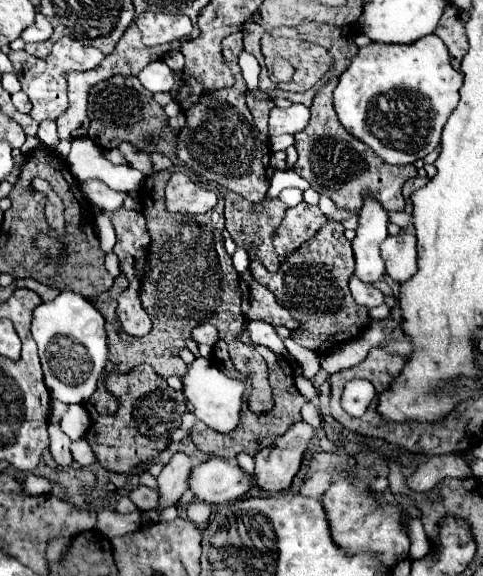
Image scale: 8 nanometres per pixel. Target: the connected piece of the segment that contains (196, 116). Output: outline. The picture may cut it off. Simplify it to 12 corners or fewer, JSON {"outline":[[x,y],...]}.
{"outline":[[223,40],[233,88],[187,112],[177,156],[193,172],[261,202],[269,138],[255,128],[237,66]]}

